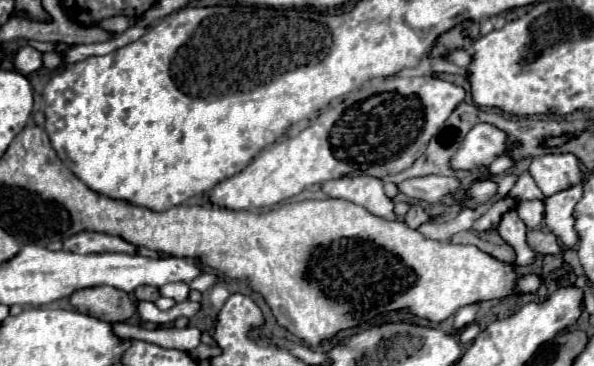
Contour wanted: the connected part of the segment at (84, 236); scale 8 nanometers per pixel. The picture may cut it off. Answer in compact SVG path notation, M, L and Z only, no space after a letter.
M81 231L73 237L69 237L63 243L65 251L75 251L75 253L129 253L137 255L137 247L127 243L121 237L113 237L107 233L89 233Z

